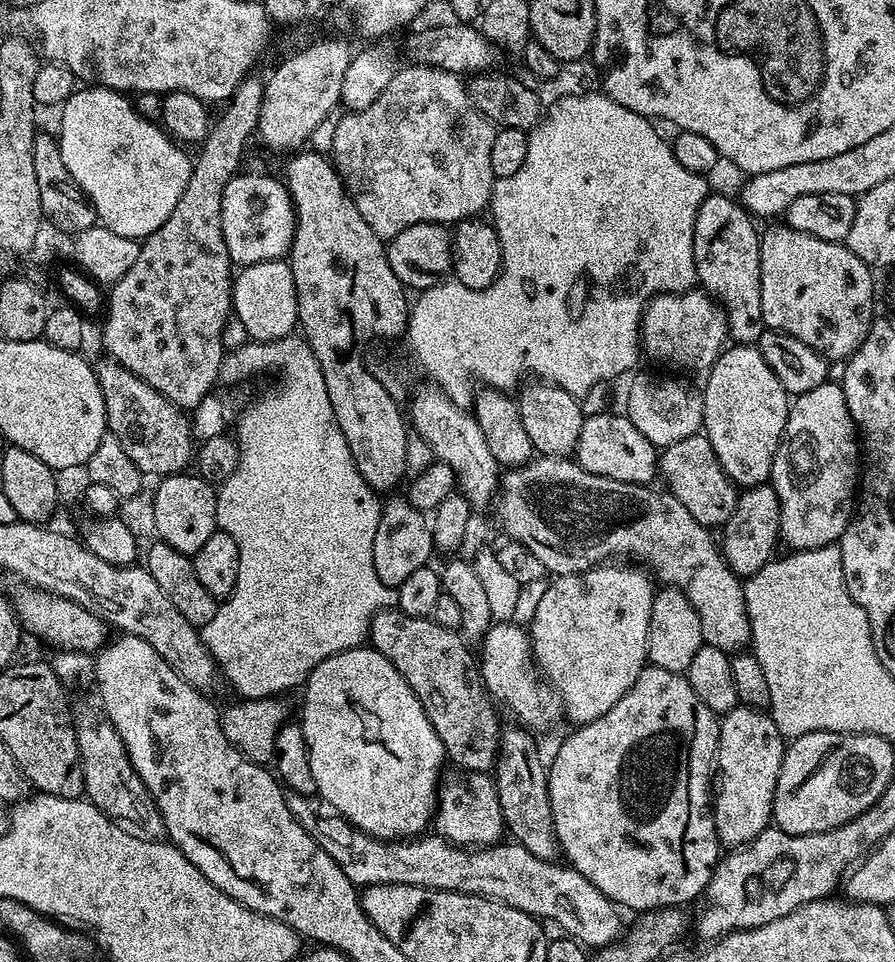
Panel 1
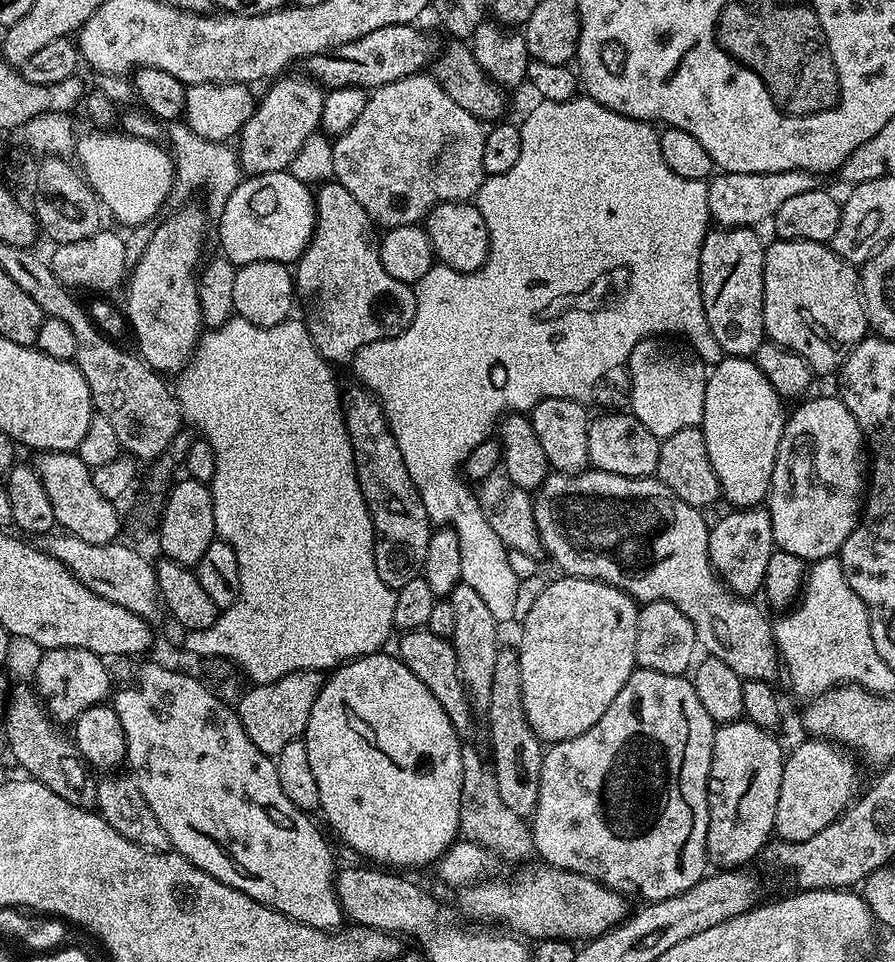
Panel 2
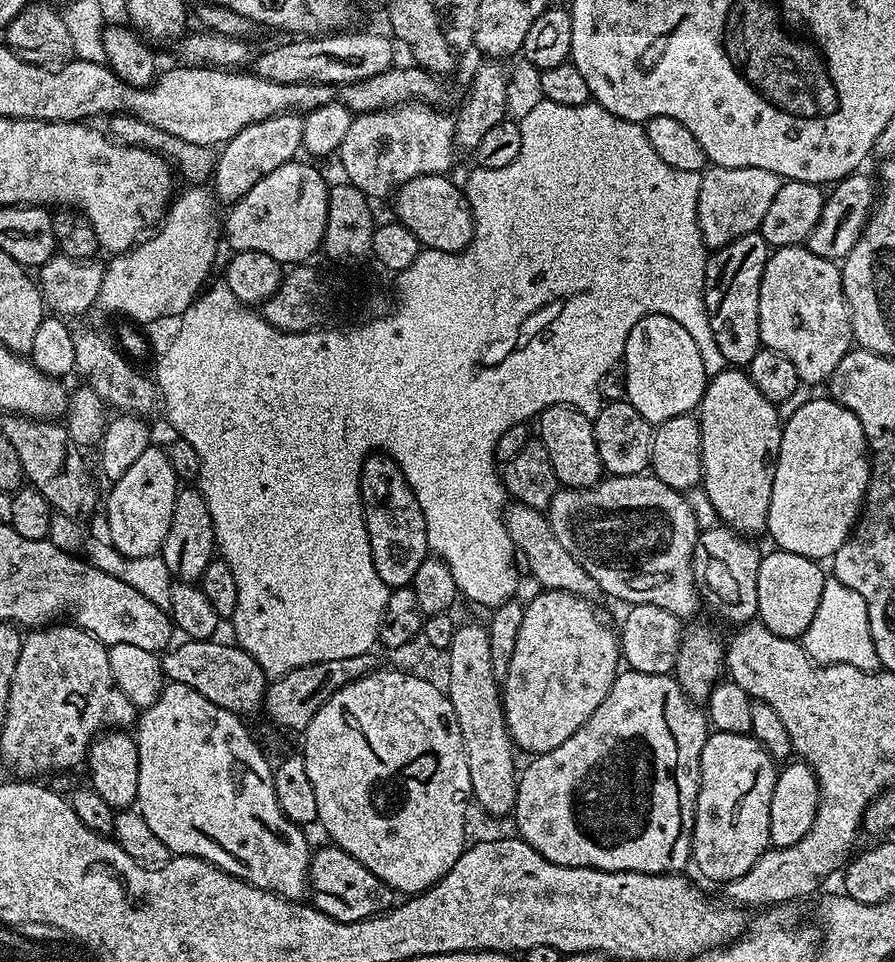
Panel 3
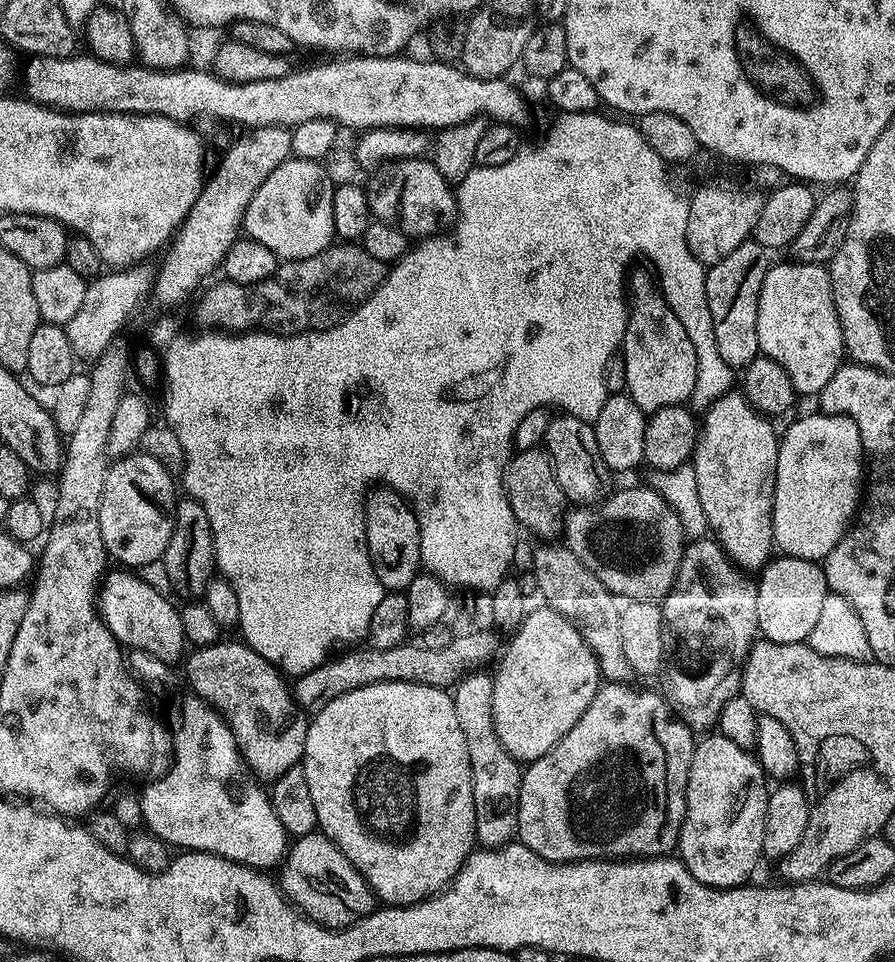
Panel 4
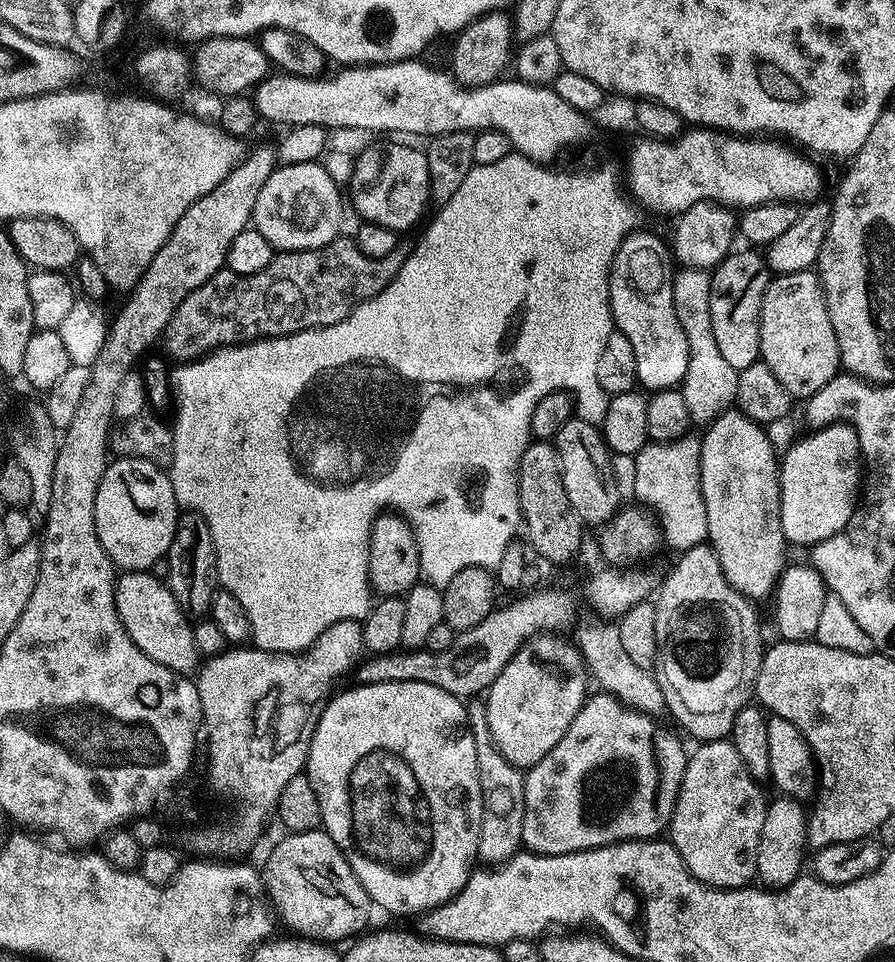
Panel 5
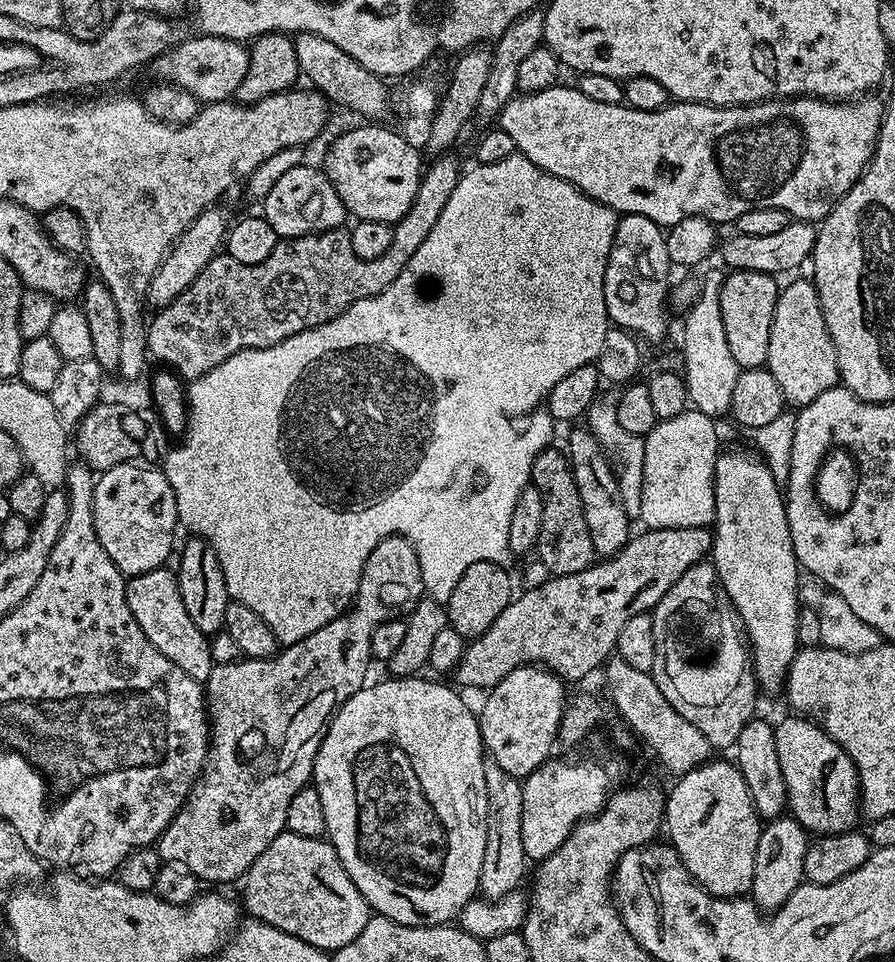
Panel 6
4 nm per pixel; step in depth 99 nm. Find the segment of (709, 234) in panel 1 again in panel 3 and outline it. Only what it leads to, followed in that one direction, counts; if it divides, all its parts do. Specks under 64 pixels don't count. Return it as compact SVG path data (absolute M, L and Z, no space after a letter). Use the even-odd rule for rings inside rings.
M759 231L740 236L709 255L704 271L704 301L710 330L714 330L714 342L718 342L718 350L722 350L725 365L747 366L762 347L758 330L758 294L769 255L768 243Z

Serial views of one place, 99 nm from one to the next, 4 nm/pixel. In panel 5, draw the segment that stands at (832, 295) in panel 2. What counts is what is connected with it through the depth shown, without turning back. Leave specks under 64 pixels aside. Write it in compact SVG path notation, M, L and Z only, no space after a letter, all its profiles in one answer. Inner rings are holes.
M815 271L785 272L769 279L760 311L760 360L800 402L818 394L841 371L838 338L830 326L824 288Z

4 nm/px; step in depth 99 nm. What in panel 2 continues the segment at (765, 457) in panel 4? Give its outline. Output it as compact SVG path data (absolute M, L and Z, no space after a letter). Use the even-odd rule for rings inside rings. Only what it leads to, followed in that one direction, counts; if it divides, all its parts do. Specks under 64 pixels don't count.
M730 356L720 361L709 371L706 382L706 402L702 431L706 438L706 454L710 454L710 466L720 483L721 497L729 500L733 509L754 508L763 505L772 488L774 462L786 419L785 401L776 393L774 386L766 382L766 374L758 370L755 359Z

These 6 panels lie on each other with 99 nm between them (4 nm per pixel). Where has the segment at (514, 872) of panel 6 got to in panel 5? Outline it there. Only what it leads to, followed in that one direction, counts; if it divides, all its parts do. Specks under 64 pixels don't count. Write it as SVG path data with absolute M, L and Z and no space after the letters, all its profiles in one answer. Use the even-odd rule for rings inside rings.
M469 703L467 710L468 726L472 730L472 737L476 743L478 782L482 790L482 826L476 854L481 865L499 866L521 851L524 843L522 822L524 821L525 773L521 769L515 768L510 762L506 762L504 755L496 749L496 744L492 741L492 735L488 729L484 704Z

